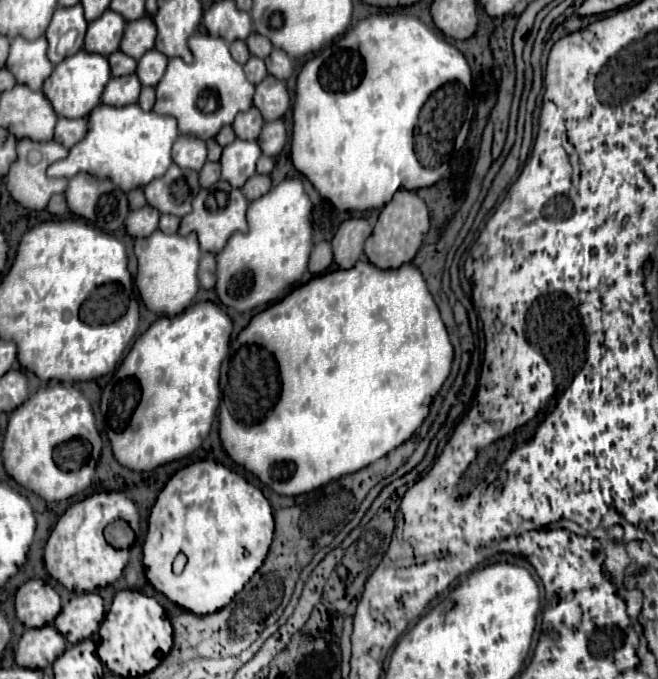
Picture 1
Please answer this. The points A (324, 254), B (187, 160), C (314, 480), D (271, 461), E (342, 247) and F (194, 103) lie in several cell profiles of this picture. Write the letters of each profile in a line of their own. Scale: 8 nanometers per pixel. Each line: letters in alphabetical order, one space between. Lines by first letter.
A
B
C D
E
F

